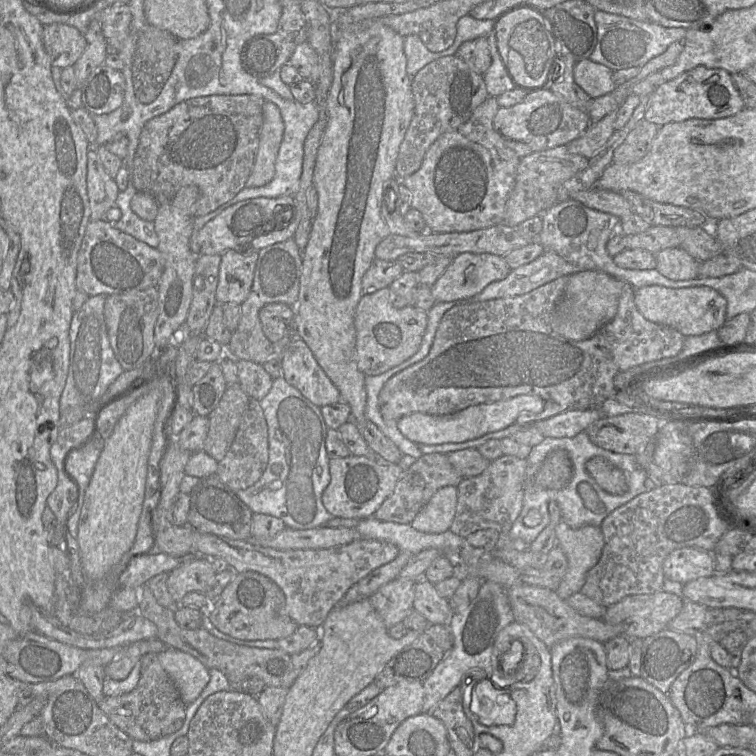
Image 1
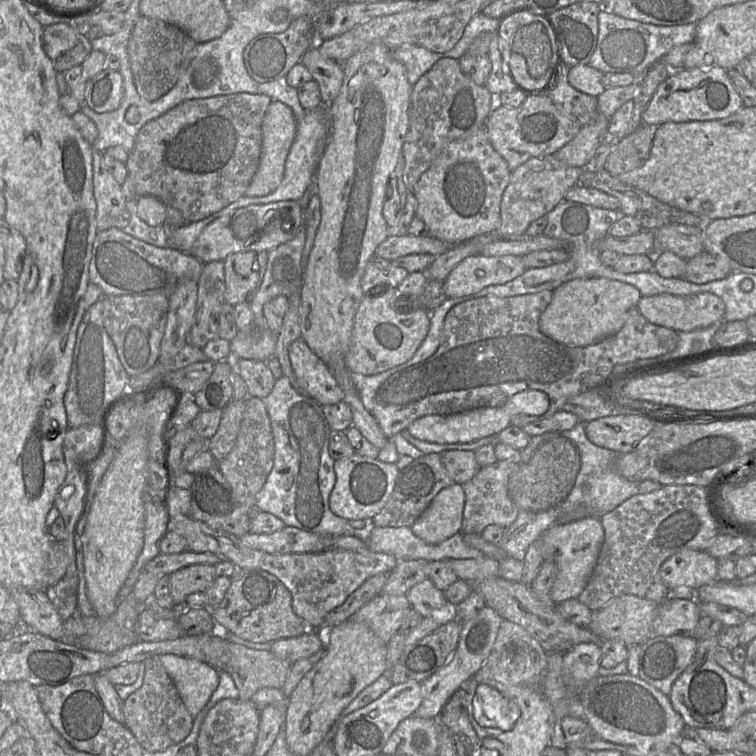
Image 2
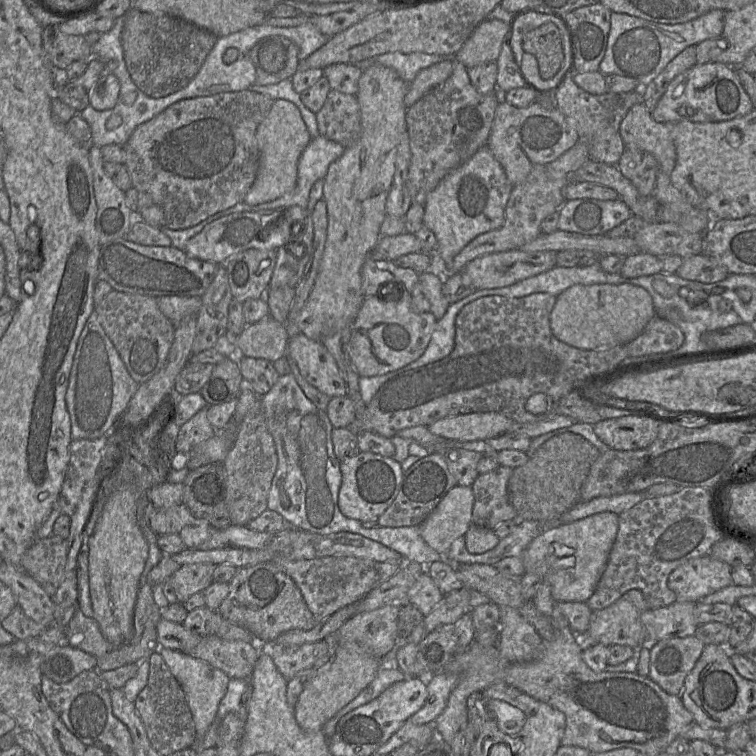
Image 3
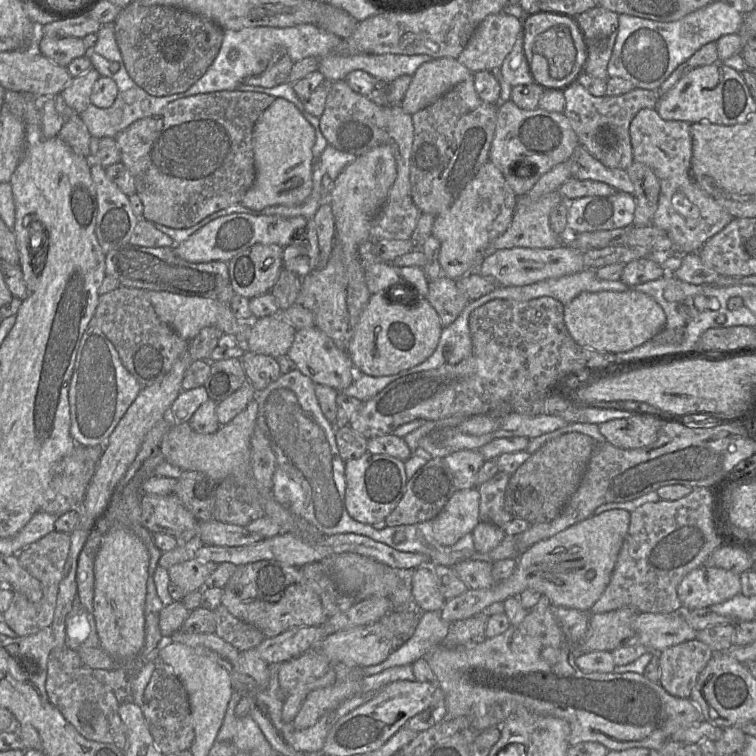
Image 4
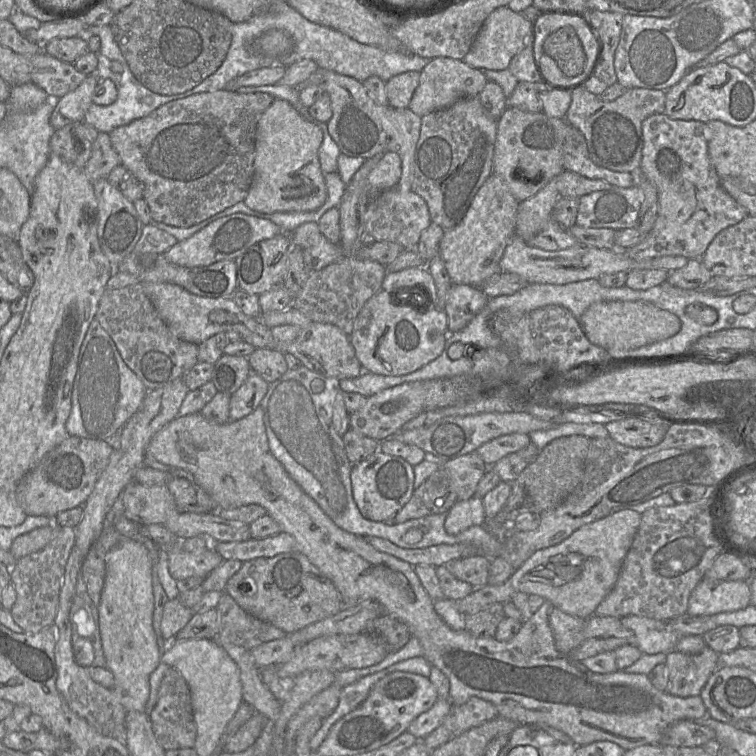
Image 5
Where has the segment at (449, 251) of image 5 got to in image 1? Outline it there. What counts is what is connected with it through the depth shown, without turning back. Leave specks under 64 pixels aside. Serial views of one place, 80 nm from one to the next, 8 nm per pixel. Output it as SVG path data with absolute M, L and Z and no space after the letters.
M488 96L470 119L457 129L441 135L427 150L421 167L401 180L409 192L412 208L418 210L427 226L427 232L470 232L501 224L506 203L516 182L520 157L493 128L493 119L499 108L496 97Z

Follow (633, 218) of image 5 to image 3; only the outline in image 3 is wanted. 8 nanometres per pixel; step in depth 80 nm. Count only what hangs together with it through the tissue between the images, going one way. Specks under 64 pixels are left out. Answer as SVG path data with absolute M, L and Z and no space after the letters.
M575 199L565 201L558 209L558 230L582 235L606 235L632 213L621 200Z

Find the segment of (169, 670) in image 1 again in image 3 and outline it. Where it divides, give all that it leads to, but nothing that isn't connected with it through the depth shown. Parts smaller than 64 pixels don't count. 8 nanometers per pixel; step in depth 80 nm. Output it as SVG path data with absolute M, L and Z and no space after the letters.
M160 647L157 652L163 658L185 693L196 727L195 742L189 748L194 748L199 752L199 742L205 737L216 717L219 703L227 691L230 677L207 662L194 658L182 651Z

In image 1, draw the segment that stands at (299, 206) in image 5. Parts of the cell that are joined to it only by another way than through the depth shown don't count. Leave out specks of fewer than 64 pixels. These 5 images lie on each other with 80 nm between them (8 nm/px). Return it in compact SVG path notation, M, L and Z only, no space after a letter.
M265 101L262 106L262 125L254 165L246 187L268 184L275 175L275 161L284 134L284 122L277 105Z

